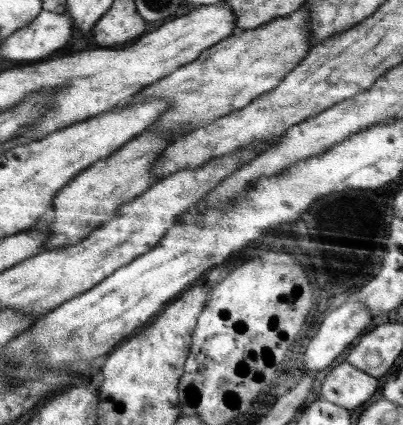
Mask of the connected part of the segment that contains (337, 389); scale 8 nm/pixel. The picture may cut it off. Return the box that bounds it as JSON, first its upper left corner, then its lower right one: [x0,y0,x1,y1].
[320,361,380,409]

